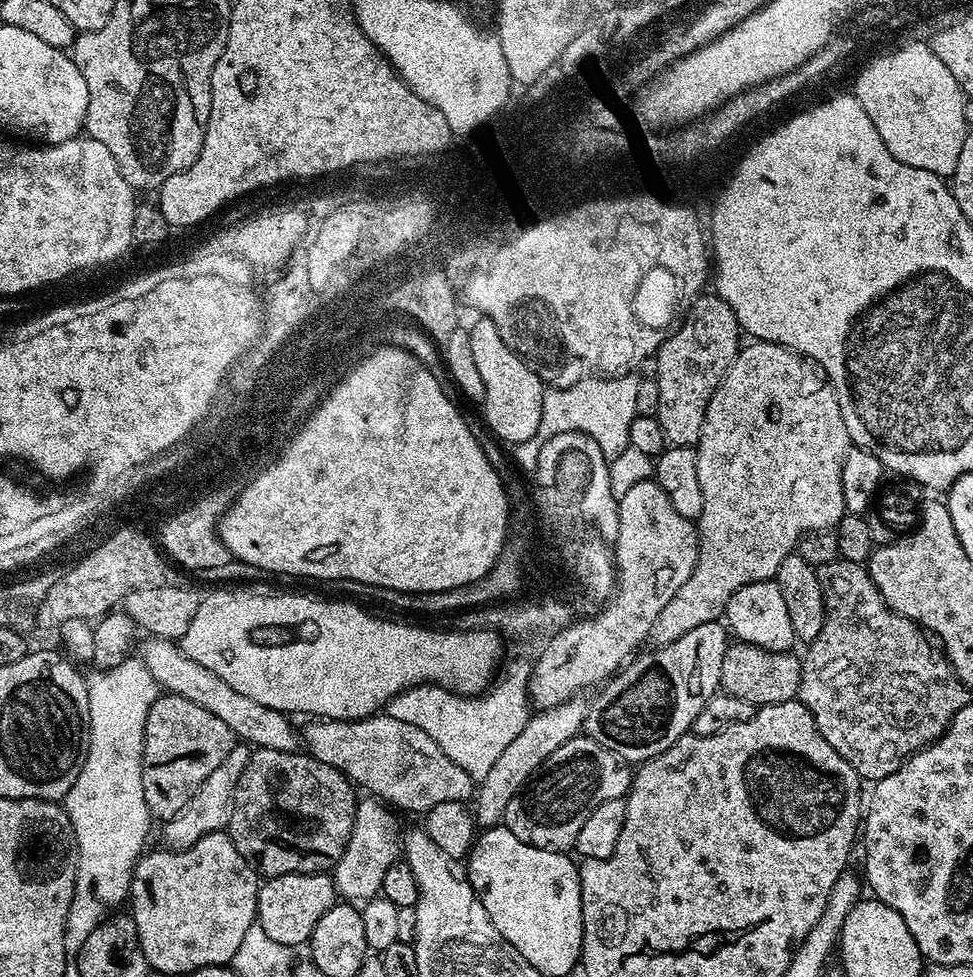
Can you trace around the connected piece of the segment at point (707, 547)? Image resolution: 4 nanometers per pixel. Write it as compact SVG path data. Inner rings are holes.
M748 342L737 352L734 362L726 370L722 382L714 390L710 402L706 406L706 418L702 422L700 441L695 444L696 457L698 458L698 482L702 486L702 514L698 521L700 533L700 549L698 562L694 566L694 574L686 578L685 584L666 602L662 614L654 621L648 640L653 645L663 646L682 638L682 634L690 634L690 630L698 630L711 620L720 620L724 616L730 598L742 586L750 586L754 582L771 580L775 577L778 566L786 557L797 551L801 540L810 532L822 532L835 529L840 519L845 516L844 503L842 502L842 462L846 462L846 454L853 448L852 439L846 430L846 422L842 422L842 410L836 401L836 392L831 383L819 371L811 372L809 361L801 357L799 352L791 348L783 348L781 344L766 344L763 342Z

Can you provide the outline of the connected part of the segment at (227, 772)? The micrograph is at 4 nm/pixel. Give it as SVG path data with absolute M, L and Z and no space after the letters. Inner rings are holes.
M243 742L235 744L230 754L226 754L224 761L214 769L214 774L210 774L210 778L206 778L206 782L198 786L194 798L190 798L190 802L186 802L186 806L182 806L182 810L174 818L163 821L164 840L168 843L165 845L169 849L189 848L194 846L194 842L198 842L198 838L227 829L228 819L232 813L232 795L238 786L238 778L242 778L242 770L246 770L249 755L249 745Z

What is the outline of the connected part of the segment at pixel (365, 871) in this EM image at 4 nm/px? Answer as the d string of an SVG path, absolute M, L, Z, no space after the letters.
M364 799L356 805L350 842L346 842L342 858L338 858L335 868L330 872L337 893L348 902L363 902L379 896L382 876L398 860L398 836L392 833L392 824L388 821L389 809L375 799Z

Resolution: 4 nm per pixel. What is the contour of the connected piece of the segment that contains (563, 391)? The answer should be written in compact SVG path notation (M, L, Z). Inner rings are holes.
M632 374L618 377L583 377L584 380L570 386L554 386L545 389L541 421L535 437L511 447L513 463L521 470L533 473L537 466L540 448L554 434L582 432L592 437L604 456L610 460L628 447L630 423L637 416L636 393L639 379Z

